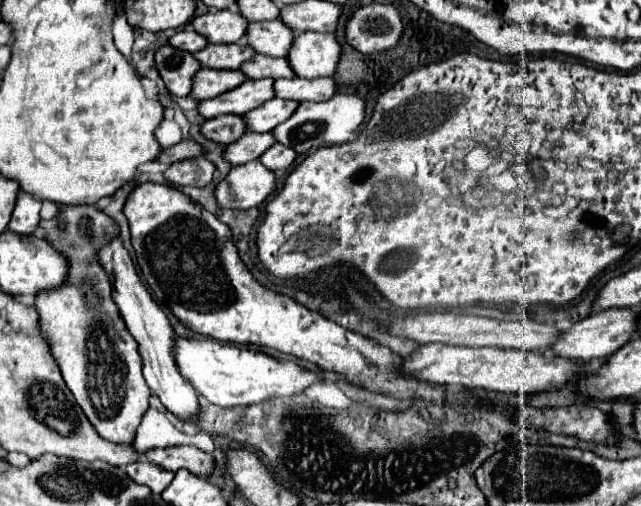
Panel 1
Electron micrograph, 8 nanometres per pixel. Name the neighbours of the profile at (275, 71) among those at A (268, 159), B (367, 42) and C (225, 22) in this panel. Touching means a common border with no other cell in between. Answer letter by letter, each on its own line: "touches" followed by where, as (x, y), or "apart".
A: apart
B: apart
C: apart

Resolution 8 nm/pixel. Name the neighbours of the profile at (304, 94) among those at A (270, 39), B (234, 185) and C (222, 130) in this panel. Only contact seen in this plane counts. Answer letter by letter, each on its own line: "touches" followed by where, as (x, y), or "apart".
A: apart
B: apart
C: apart

